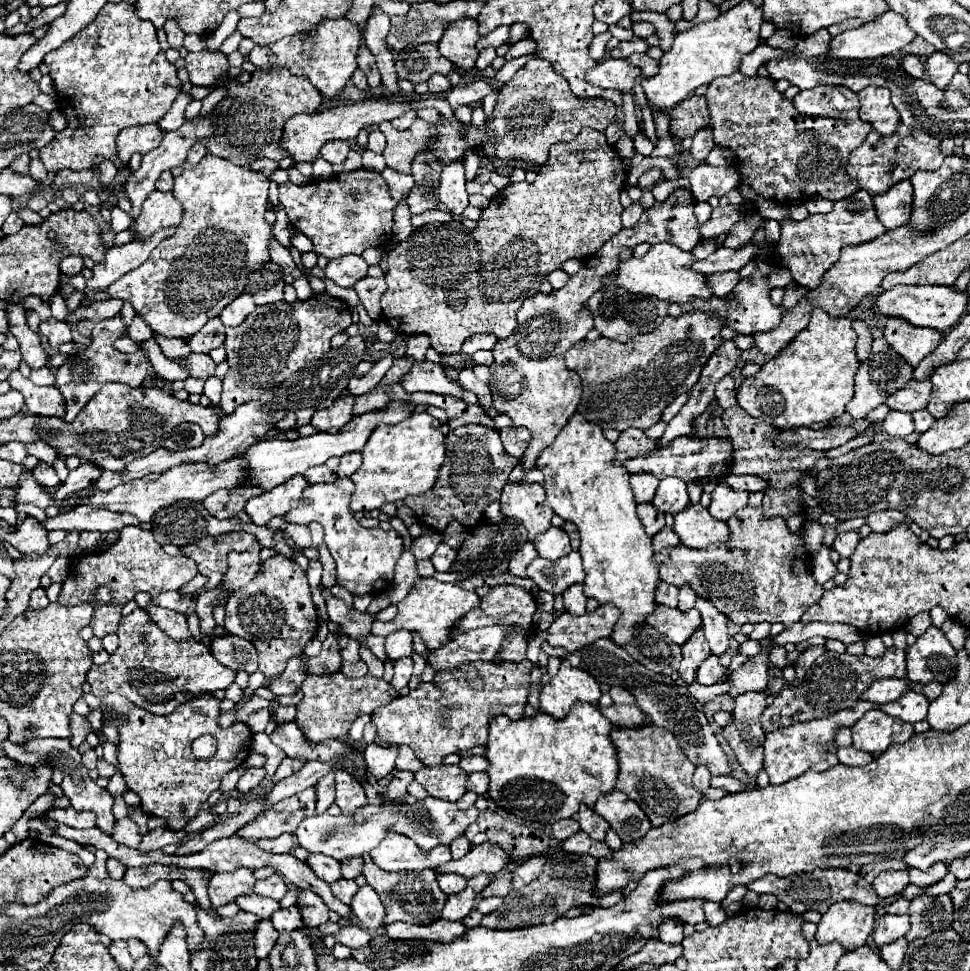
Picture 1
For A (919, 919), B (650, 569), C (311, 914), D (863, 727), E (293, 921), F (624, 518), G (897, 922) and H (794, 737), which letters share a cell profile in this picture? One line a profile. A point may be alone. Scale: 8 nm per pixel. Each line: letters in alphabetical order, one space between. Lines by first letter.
A
B F
C
D
E
G
H

